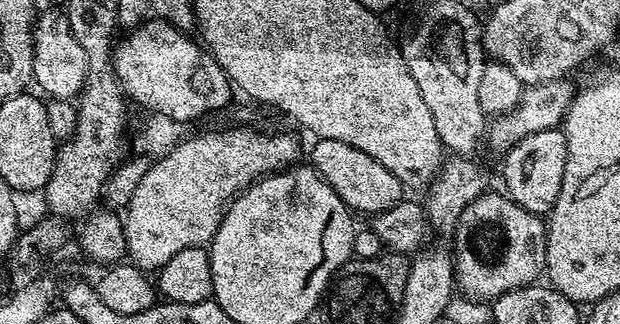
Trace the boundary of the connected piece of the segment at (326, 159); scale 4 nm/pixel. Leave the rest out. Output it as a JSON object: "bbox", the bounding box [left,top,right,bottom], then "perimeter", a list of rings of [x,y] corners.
{"bbox":[310,139,404,217],"perimeter":[[[319,139],[316,147],[311,151],[310,166],[327,182],[330,187],[345,201],[345,205],[352,212],[364,211],[367,217],[378,216],[397,206],[404,198],[404,184],[381,161],[373,161],[369,153],[361,153],[361,149],[353,149],[353,145],[345,145],[345,141]]]}

